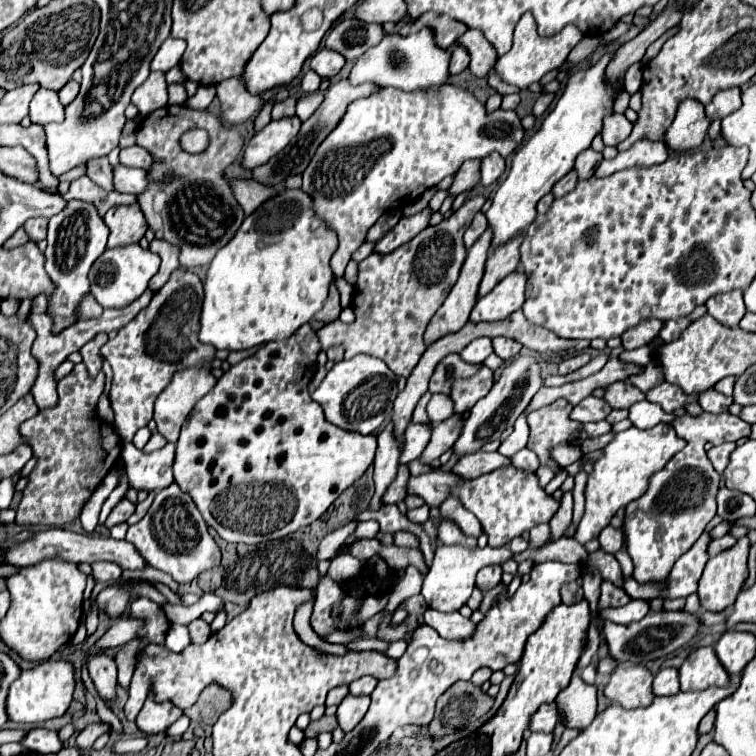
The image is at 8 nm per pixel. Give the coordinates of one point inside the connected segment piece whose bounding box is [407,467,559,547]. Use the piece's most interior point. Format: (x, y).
(507, 502)

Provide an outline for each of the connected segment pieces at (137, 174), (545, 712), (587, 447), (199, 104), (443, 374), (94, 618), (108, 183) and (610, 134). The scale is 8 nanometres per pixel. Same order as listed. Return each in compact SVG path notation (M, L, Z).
M125 165L115 167L115 191L119 193L135 193L139 195L149 187L149 171L147 169L131 169Z
M557 703L541 705L541 709L533 715L533 719L531 719L531 723L529 723L529 729L531 729L531 731L539 731L539 733L553 733L557 721L559 721Z
M609 431L609 433L605 433L605 435L601 435L601 437L595 437L595 439L585 439L583 443L581 443L581 451L583 453L591 453L591 451L597 451L597 449L601 449L601 447L605 447L611 439L615 437L615 433L613 431Z
M201 85L201 87L197 89L197 93L195 93L195 95L187 97L185 105L187 105L187 107L191 107L191 109L207 109L207 107L209 107L209 103L213 101L213 97L215 97L215 87L211 87L211 85L203 87L203 85Z
M451 353L437 365L437 369L435 369L435 373L433 373L431 381L429 381L429 391L449 395L449 389L451 389L455 379L471 377L481 367L483 365L469 365L467 361L461 361L461 355Z
M92 599L92 608L90 613L85 617L87 637L92 635L98 627L99 623L99 608L97 607L96 599Z
M107 157L87 161L87 175L105 191L113 191L113 167Z
M611 113L603 119L603 143L605 145L619 145L621 141L625 141L629 137L633 129L633 123L629 119L625 119L621 113Z

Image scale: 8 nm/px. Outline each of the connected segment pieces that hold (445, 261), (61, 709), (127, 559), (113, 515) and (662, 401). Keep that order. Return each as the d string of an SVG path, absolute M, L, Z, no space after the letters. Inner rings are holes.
M473 197L465 201L449 219L423 229L417 237L401 245L401 249L395 249L395 253L387 253L385 257L381 257L381 253L371 253L363 259L359 263L351 303L355 321L343 323L337 319L317 329L321 347L329 349L333 345L343 345L345 359L351 359L357 353L379 357L395 375L409 377L427 349L423 343L423 331L459 277L467 255L463 233L483 205L485 197Z
M43 661L33 669L21 673L21 677L11 685L7 697L7 715L17 723L43 723L47 719L63 715L75 691L75 665L71 661Z
M51 527L47 531L37 533L33 539L17 545L17 547L9 547L5 553L5 563L11 565L19 565L19 567L29 567L37 561L49 559L49 557L57 557L61 561L73 561L73 563L95 563L95 561L111 561L121 565L123 569L145 569L145 561L141 561L141 555L133 549L133 545L129 545L129 541L117 541L113 537L89 537L85 533L73 533L69 529L61 529L61 527Z
M123 497L123 499L115 505L115 509L109 513L109 517L107 517L107 521L105 521L105 527L109 529L109 527L113 527L113 525L117 525L117 523L127 521L127 519L133 515L133 511L135 511L135 505L133 505L127 497Z
M671 383L657 385L647 393L647 399L661 405L665 413L673 413L677 409L685 409L685 405L689 403L697 403L697 395L681 393L681 389L677 389L677 385L671 385Z

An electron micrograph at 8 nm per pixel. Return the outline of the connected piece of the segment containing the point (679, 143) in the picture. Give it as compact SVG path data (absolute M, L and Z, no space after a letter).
M685 99L677 109L675 121L665 133L665 145L671 151L691 151L703 143L707 129L709 119L705 117L703 105L693 99Z

